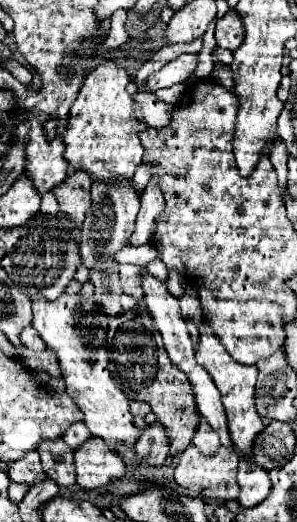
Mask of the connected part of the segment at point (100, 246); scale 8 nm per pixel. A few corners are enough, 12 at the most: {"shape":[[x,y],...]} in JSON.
{"shape":[[92,184],[78,244],[96,306],[124,310],[114,254],[130,244],[140,200]]}

